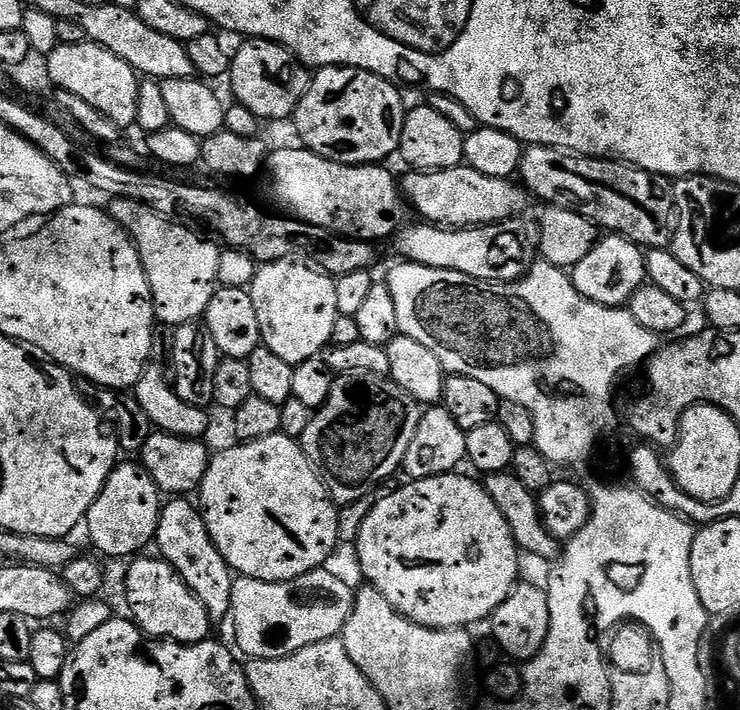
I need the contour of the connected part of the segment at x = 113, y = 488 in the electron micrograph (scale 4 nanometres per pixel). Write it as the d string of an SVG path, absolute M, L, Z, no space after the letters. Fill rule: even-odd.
M139 462L117 463L110 478L106 478L106 486L102 486L98 498L88 511L88 536L93 546L104 556L135 557L147 549L144 548L147 544L149 547L155 541L161 507L162 494L144 465Z

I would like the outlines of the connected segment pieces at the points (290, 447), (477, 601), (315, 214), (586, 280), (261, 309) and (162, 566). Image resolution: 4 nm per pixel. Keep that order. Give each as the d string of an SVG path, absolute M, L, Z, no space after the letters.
M283 434L233 445L233 448L217 456L215 453L209 459L204 481L198 489L198 504L206 530L210 530L210 538L214 546L218 546L222 558L226 558L233 573L265 580L267 584L286 582L307 572L323 569L332 551L340 544L340 514L328 494L328 487L306 458L304 449L293 437Z
M449 474L425 480L413 480L405 483L405 488L400 488L397 492L390 493L389 496L381 495L378 506L374 506L374 510L370 510L370 514L366 514L366 522L362 522L362 530L354 545L356 560L360 563L360 572L368 579L365 581L371 587L376 588L378 594L382 594L382 598L386 598L386 602L390 602L390 606L394 606L394 610L398 614L402 614L418 626L467 629L472 626L468 624L476 624L479 620L487 621L492 612L498 610L498 606L506 600L521 579L520 556L522 557L522 552L516 547L516 540L512 537L512 531L506 518L502 518L502 510L498 510L494 498L490 498L487 488L479 479L471 480L468 476L460 475Z
M303 146L296 148L280 148L269 155L266 160L268 172L268 192L277 204L281 213L293 220L301 220L319 228L325 228L338 236L347 236L357 240L381 242L395 237L401 228L409 223L410 205L404 198L402 184L396 180L380 164L339 164L333 160L322 158Z
M601 235L594 248L586 254L586 258L582 258L582 262L571 268L572 284L578 290L578 294L602 306L619 308L627 305L632 295L648 280L648 271L644 265L645 255L645 249L625 236Z
M289 258L260 264L250 285L254 311L258 313L258 330L263 347L274 350L278 358L283 358L294 366L307 360L317 359L332 344L334 322L340 315L338 298L334 294L335 279L311 263L299 264L298 261L299 259Z
M144 554L133 559L129 563L133 564L129 566L128 573L124 576L124 592L128 595L128 608L132 611L130 616L136 627L153 640L166 640L173 644L197 644L209 639L211 632L208 631L214 628L214 621L206 614L206 606L202 606L202 602L198 602L198 598L192 593L190 586L186 586L186 582L182 582L182 574L178 574L178 570L174 570L174 566L170 566L168 561L163 558L148 555Z

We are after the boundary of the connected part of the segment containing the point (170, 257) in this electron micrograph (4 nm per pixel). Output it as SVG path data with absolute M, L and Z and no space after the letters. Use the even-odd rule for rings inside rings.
M112 200L110 206L110 215L131 236L138 250L144 273L150 282L152 309L156 311L157 321L169 326L199 321L207 313L218 287L218 258L221 249L211 239L208 241L195 236L191 227L160 216L133 200Z

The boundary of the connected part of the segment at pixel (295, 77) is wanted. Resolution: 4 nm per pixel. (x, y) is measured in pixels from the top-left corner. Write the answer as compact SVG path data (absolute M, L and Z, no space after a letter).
M248 38L232 56L230 81L235 103L246 106L262 122L295 117L298 102L308 89L309 69L290 49L275 44L273 40Z

